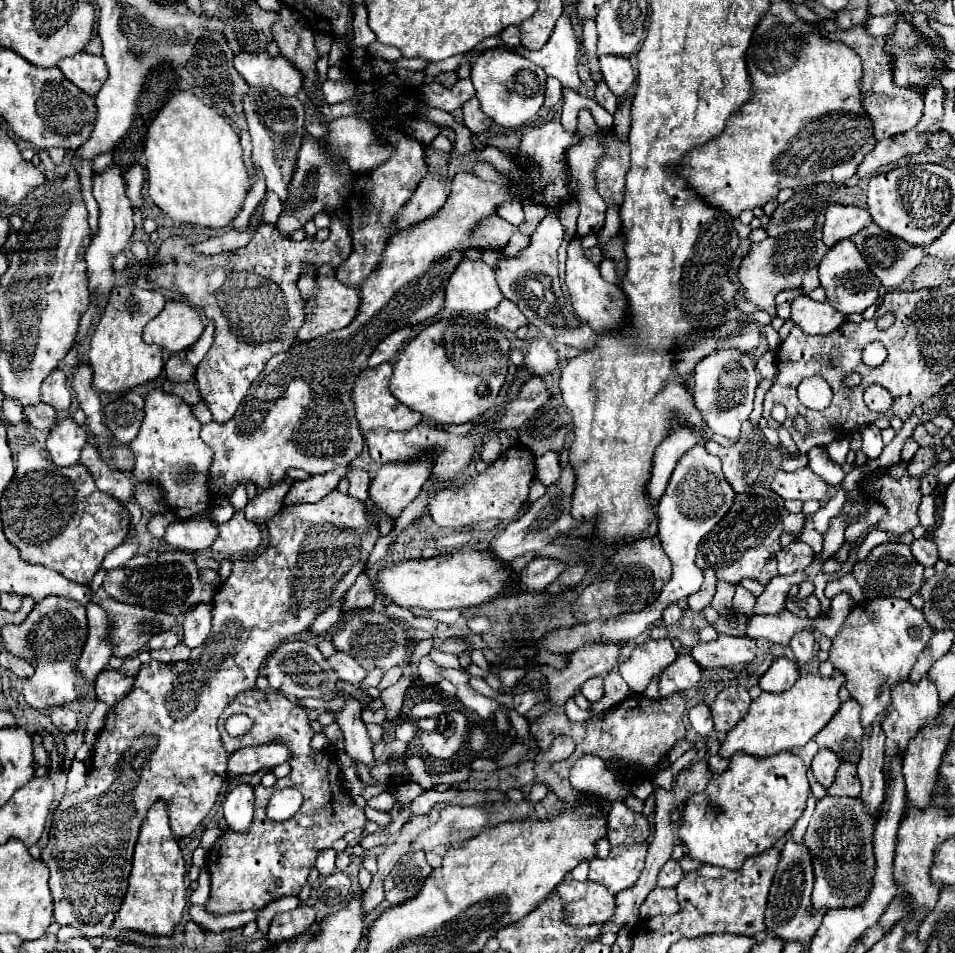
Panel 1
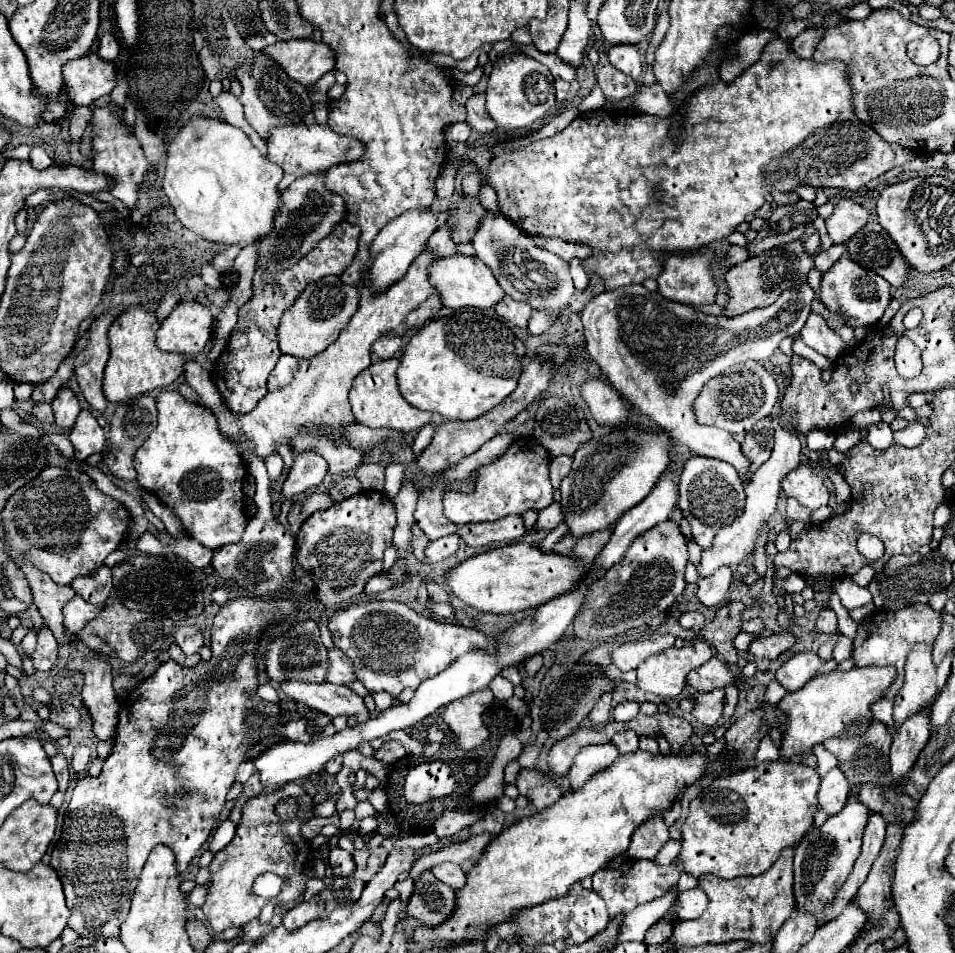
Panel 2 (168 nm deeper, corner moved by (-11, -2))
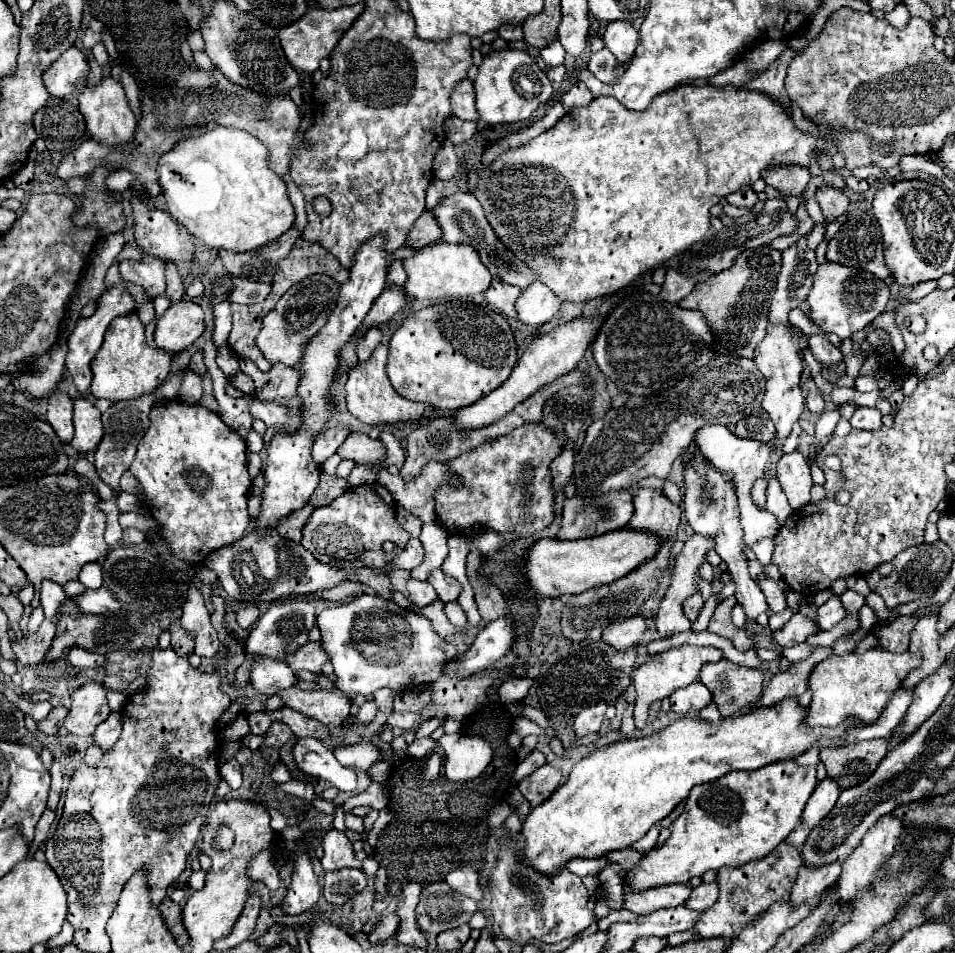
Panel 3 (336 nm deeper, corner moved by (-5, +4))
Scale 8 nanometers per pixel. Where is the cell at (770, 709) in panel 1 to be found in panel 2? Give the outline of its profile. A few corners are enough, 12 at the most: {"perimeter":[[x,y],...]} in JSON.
{"perimeter":[[896,670],[812,678],[778,702],[780,758],[872,718]]}

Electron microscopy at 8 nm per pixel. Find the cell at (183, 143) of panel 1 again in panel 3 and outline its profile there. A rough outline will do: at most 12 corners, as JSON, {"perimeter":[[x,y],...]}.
{"perimeter":[[214,128],[158,160],[170,216],[228,252],[296,212],[266,146]]}

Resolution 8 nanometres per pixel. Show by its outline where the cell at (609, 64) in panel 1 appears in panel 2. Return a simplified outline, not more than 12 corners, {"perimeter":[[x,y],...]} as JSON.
{"perimeter":[[612,46],[610,64],[638,80],[642,58],[636,46]]}

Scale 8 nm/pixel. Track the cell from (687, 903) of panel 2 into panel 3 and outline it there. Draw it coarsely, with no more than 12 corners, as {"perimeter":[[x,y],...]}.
{"perimeter":[[718,884],[694,888],[686,908],[704,912],[718,898]]}

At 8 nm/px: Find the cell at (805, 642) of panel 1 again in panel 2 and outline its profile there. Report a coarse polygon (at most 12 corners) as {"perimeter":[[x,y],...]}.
{"perimeter":[[824,608],[816,618],[814,632],[830,636],[838,630],[836,614]]}

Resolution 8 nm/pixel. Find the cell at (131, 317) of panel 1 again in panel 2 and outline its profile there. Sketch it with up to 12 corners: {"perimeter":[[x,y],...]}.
{"perimeter":[[136,304],[108,328],[104,396],[170,386],[188,358],[162,352],[156,310]]}

